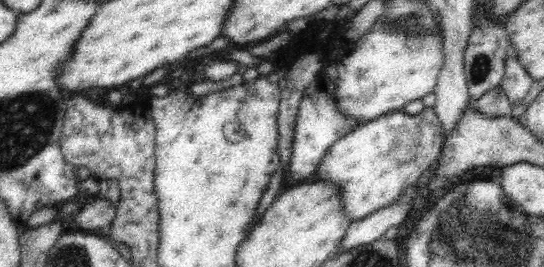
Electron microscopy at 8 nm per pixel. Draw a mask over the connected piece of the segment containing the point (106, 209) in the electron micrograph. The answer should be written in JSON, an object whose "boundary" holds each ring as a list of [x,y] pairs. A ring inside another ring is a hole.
{"boundary":[[[98,198],[79,209],[74,217],[76,229],[97,232],[100,228],[111,225],[116,215],[116,207],[104,198]]]}

